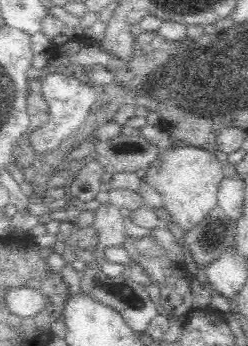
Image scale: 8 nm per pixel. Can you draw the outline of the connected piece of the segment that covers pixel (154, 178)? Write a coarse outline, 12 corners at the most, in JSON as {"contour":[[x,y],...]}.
{"contour":[[181,144],[142,179],[161,194],[178,230],[218,205],[223,164]]}

